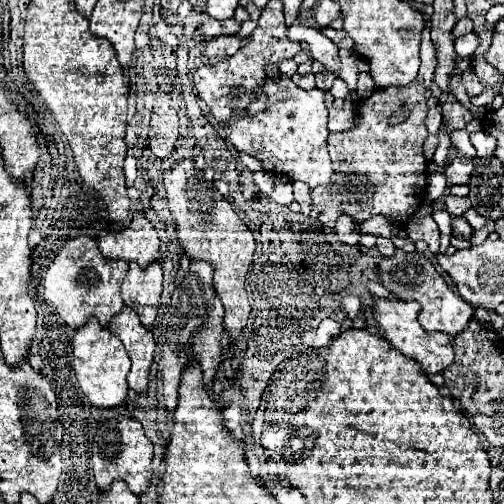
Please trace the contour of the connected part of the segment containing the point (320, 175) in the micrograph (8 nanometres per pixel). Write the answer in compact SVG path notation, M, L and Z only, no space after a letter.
M278 75L264 80L264 93L268 95L266 111L228 124L225 128L228 141L238 151L262 161L262 169L268 173L294 171L294 181L304 181L310 189L330 185L338 173L332 169L332 161L326 151L328 109L324 107L324 91L300 89L290 77Z

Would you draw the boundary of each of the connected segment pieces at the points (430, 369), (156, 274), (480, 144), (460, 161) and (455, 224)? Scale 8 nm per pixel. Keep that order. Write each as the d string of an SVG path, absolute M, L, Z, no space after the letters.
M374 297L374 319L384 329L384 339L390 341L396 349L400 349L402 355L414 359L420 363L424 373L440 373L448 367L448 363L454 361L452 343L455 336L444 333L426 333L422 329L418 319L420 305L414 301L390 301L382 297Z
M158 260L148 269L140 269L136 263L130 263L126 279L122 283L124 305L134 309L144 327L152 327L156 313L160 309L163 290L163 270Z
M476 131L476 133L470 133L470 141L474 145L474 149L478 151L480 157L490 157L496 149L496 139L484 131Z
M456 157L444 165L444 177L450 185L468 183L472 171L474 171L474 163L468 157Z
M454 217L452 219L452 233L458 239L470 239L472 237L472 227L464 217Z

